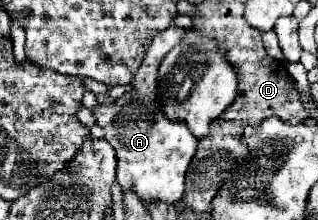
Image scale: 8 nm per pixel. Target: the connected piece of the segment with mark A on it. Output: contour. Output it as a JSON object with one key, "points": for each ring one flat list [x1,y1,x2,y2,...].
{"points":[[168,28,156,34,148,48,142,66,134,78,136,92,124,94,114,106,102,104,96,108,98,126,104,128,106,140,116,150,116,180,122,190,132,190,144,202,166,202,176,204,184,196,184,176,188,164,196,152,198,140,190,134,184,122,170,122,162,114,162,104,156,98,156,74,160,60,182,40,184,28]]}

